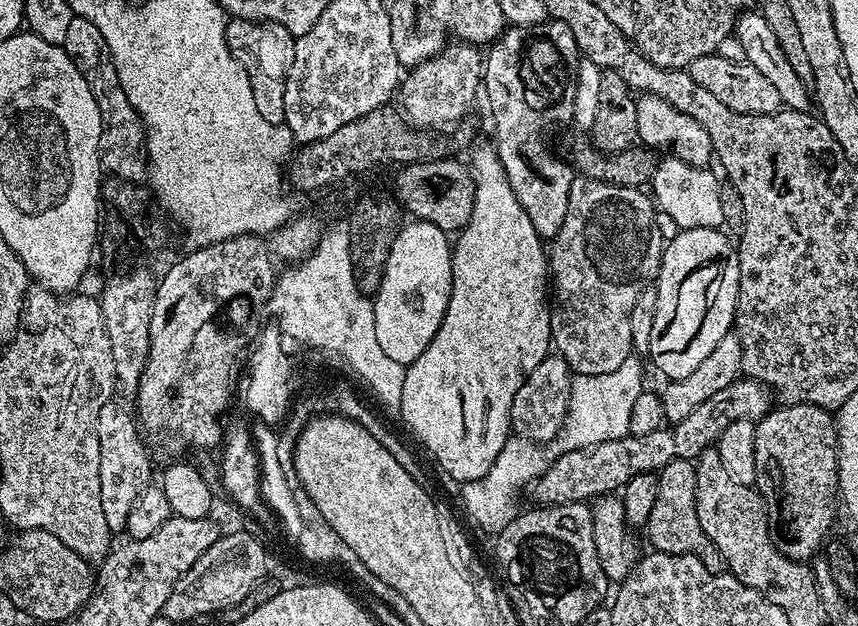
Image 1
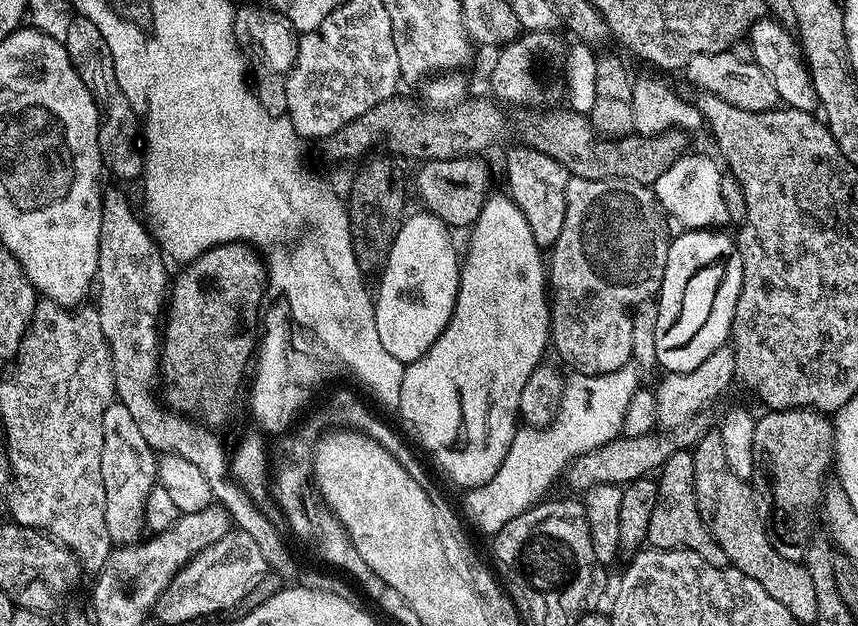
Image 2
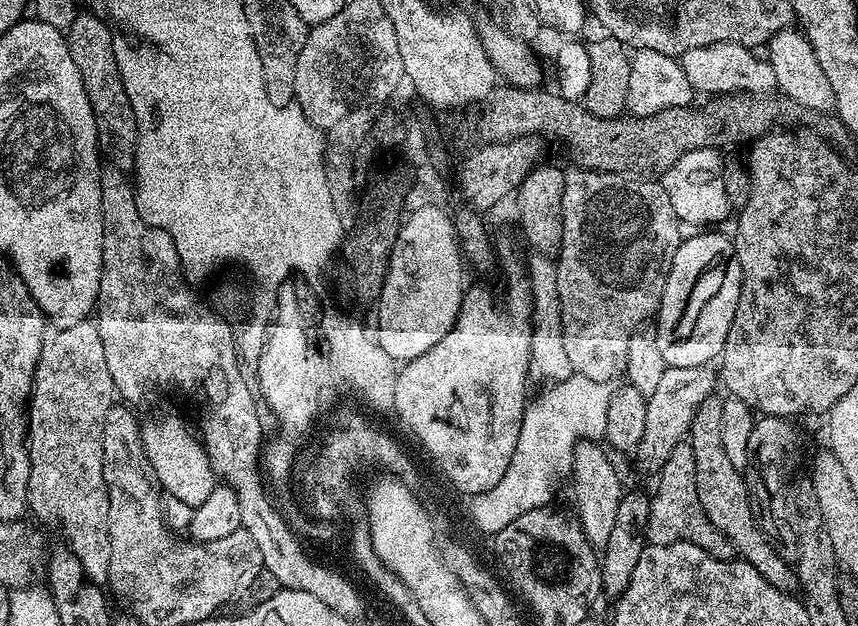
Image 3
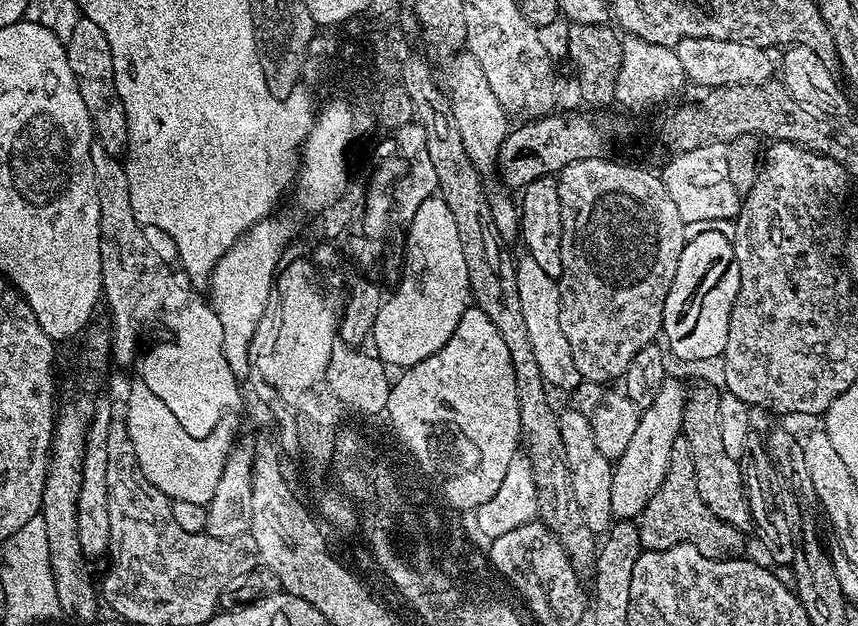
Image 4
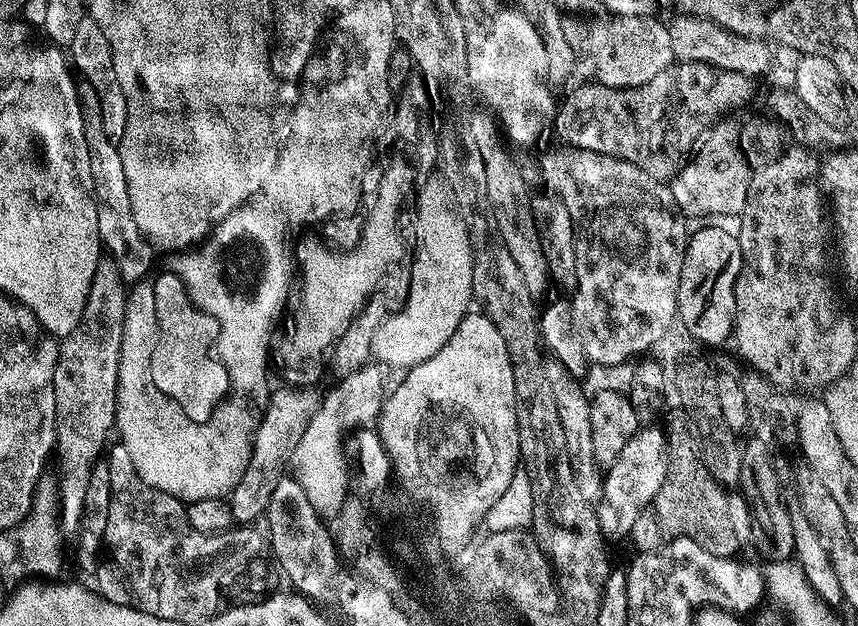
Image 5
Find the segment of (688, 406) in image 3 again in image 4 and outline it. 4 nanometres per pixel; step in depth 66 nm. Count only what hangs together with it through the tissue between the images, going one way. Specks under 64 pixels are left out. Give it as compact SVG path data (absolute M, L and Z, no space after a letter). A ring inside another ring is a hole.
M667 378L662 382L654 402L642 409L638 430L634 430L626 450L620 455L619 460L615 461L612 469L610 504L613 517L622 520L639 517L650 498L654 498L654 494L662 486L662 478L666 478L670 466L670 450L674 450L674 442L681 439L684 431L682 416L687 397L686 384Z

